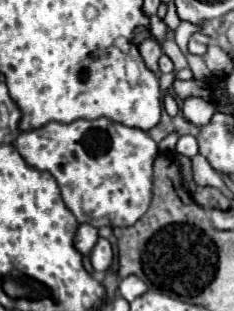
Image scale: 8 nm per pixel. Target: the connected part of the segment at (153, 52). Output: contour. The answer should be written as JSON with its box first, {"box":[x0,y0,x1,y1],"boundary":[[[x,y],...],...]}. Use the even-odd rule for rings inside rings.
{"box":[139,38,163,74],"boundary":[[[145,38],[145,40],[139,44],[139,54],[143,56],[147,68],[153,70],[155,74],[159,74],[159,70],[157,70],[157,58],[163,54],[161,48],[159,48],[159,44],[157,44],[155,40],[151,40],[151,38]]]}

